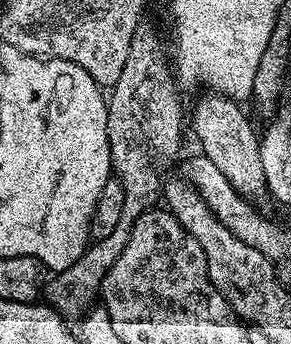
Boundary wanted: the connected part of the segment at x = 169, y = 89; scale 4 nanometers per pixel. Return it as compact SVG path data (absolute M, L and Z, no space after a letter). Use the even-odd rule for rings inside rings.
M141 23L135 31L133 43L129 43L129 59L125 59L121 79L117 79L110 90L107 103L107 142L111 145L111 168L114 180L125 187L125 211L121 211L121 223L117 223L112 233L88 244L77 263L68 269L58 270L52 276L55 278L46 282L46 300L60 317L82 318L96 304L109 267L113 267L117 255L125 251L132 225L145 210L156 208L161 197L161 176L157 170L163 171L174 163L183 139L183 103L179 92L181 89L168 48L166 51L153 26ZM159 131L161 147L153 147L154 141L159 138Z

